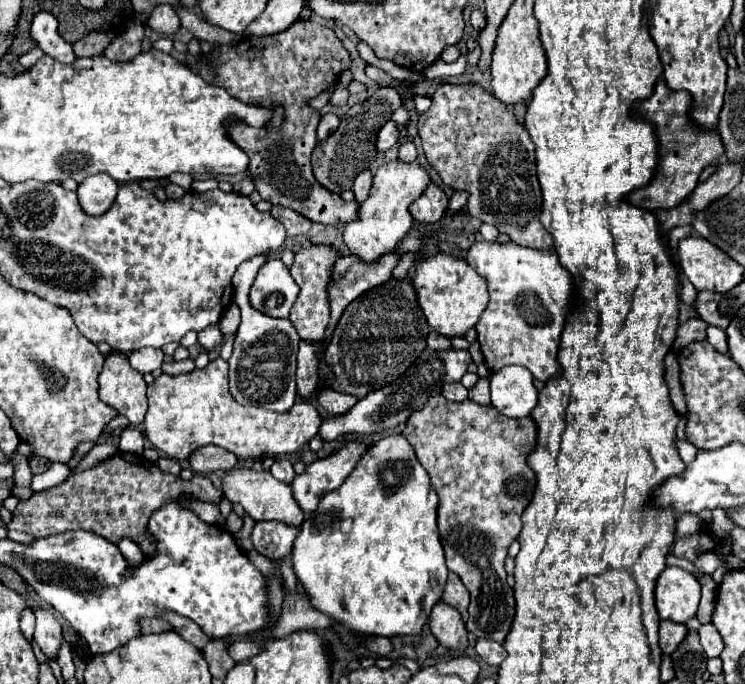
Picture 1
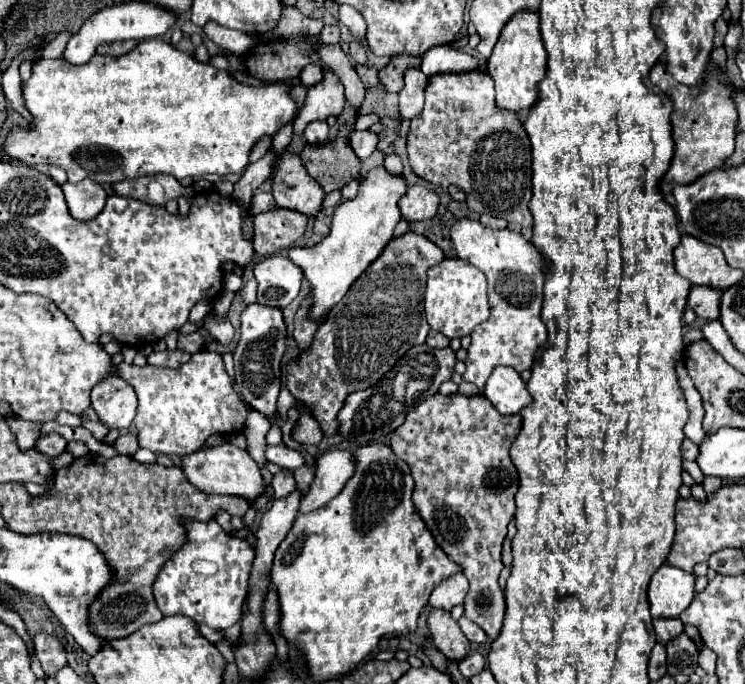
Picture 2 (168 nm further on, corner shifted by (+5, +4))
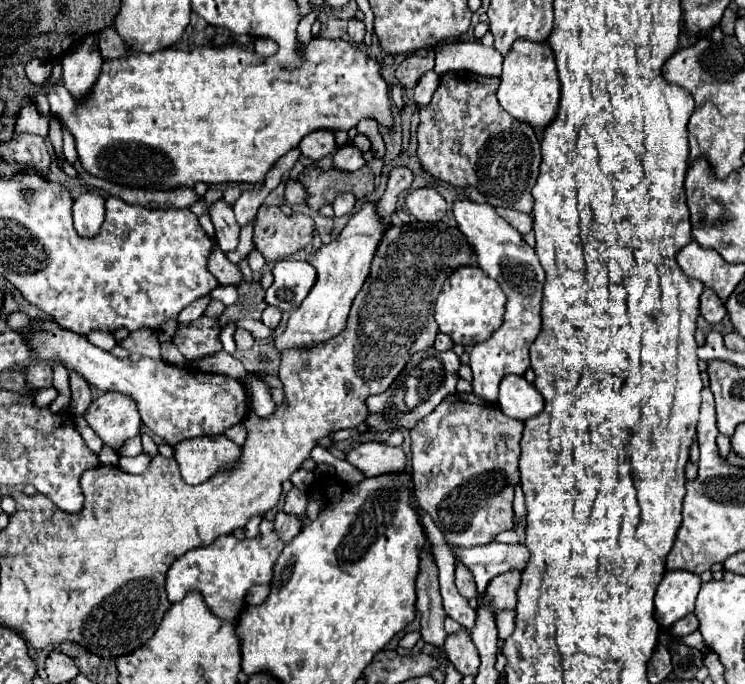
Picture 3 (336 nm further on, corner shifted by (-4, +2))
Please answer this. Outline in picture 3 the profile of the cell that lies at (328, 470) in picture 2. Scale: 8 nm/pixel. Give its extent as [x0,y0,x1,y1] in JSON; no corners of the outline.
[347,442,407,476]

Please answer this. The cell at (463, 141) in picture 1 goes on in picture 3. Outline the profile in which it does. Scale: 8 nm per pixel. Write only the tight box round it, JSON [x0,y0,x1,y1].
[417,72,541,212]

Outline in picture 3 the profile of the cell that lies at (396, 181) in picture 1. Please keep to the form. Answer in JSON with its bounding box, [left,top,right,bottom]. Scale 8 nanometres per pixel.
[275,202,385,352]

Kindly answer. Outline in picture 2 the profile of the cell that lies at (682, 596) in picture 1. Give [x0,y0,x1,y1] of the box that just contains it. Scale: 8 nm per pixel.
[648,564,694,618]

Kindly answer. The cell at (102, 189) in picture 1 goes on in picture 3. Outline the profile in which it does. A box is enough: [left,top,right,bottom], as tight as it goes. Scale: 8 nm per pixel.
[73,192,105,238]

